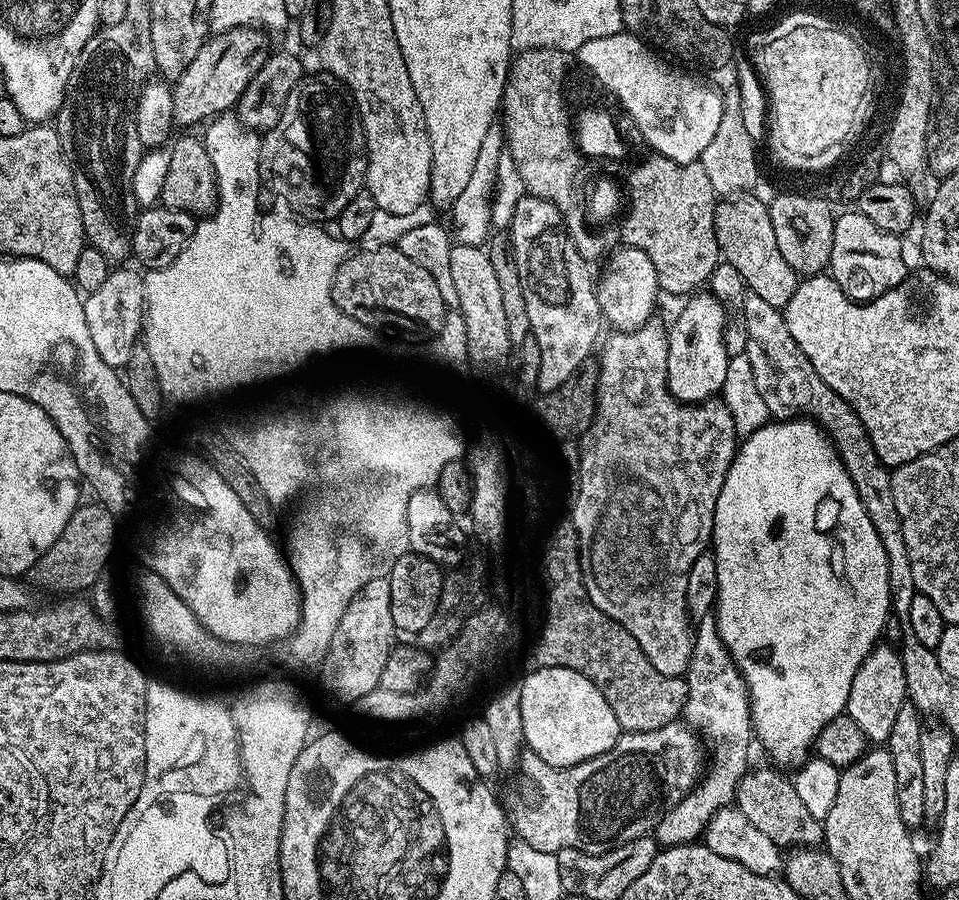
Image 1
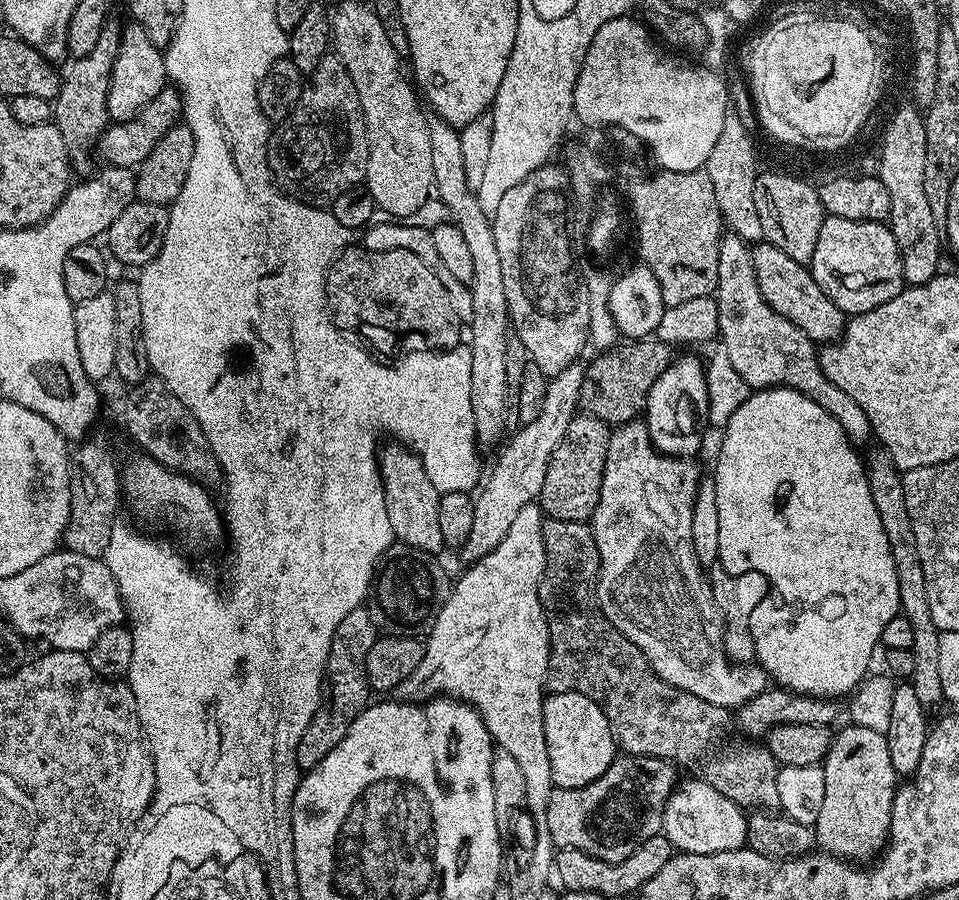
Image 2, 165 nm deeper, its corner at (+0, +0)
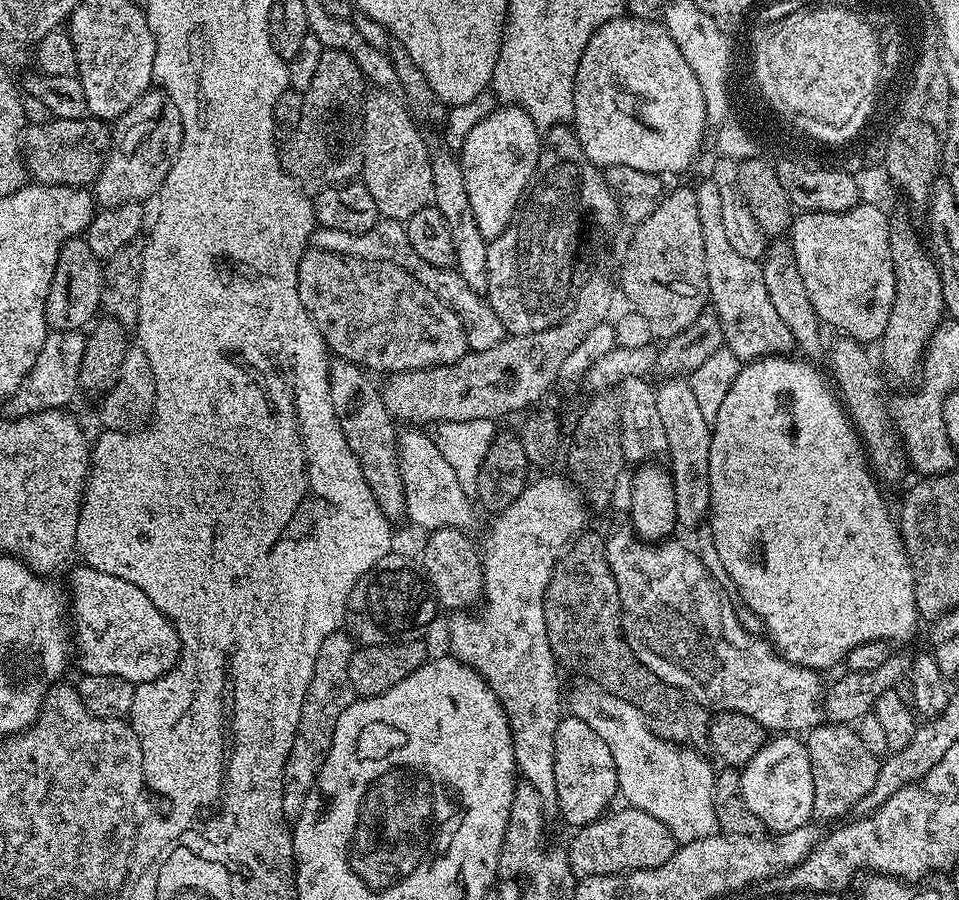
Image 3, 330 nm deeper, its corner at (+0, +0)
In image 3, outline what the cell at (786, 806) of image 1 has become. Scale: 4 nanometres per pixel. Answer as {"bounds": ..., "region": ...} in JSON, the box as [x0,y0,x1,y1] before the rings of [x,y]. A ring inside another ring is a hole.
{"bounds":[544,534,710,746],"region":[[[581,534],[572,541],[570,547],[560,557],[550,574],[550,582],[544,595],[544,617],[546,618],[546,638],[550,642],[550,650],[554,654],[557,665],[577,672],[577,677],[587,678],[591,683],[600,685],[605,692],[614,694],[626,702],[630,702],[644,719],[648,721],[652,731],[657,732],[664,740],[681,746],[700,746],[708,738],[710,723],[709,713],[697,700],[680,688],[670,686],[658,678],[630,650],[624,637],[624,629],[620,627],[620,595],[618,582],[614,582],[614,574],[610,570],[610,562],[606,558],[604,540],[601,537]]]}

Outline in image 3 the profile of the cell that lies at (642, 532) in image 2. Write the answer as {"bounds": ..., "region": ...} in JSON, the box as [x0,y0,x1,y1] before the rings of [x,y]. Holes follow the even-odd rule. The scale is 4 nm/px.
{"bounds":[604,522,826,734],"region":[[[624,522],[613,530],[604,540],[606,558],[610,562],[610,570],[614,574],[614,582],[618,582],[618,594],[620,595],[620,627],[624,629],[624,637],[630,646],[630,650],[650,669],[662,682],[670,686],[680,688],[686,695],[697,700],[706,710],[719,712],[737,712],[738,714],[748,715],[772,734],[804,734],[816,727],[822,720],[822,701],[826,691],[825,685],[820,685],[819,671],[810,668],[800,668],[797,664],[792,664],[784,660],[779,652],[775,651],[767,639],[759,636],[751,636],[746,630],[742,630],[742,622],[734,618],[732,600],[724,593],[725,589],[715,580],[702,566],[700,557],[696,555],[691,547],[679,544],[676,538],[669,538],[663,542],[645,542],[632,531],[631,523]]]}

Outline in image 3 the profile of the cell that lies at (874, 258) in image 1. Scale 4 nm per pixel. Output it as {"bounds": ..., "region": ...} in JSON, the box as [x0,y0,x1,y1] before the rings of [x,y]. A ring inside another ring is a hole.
{"bounds":[790,202,896,346],"region":[[[861,202],[856,207],[846,210],[845,212],[805,212],[801,211],[799,215],[793,219],[792,227],[790,229],[790,237],[792,236],[792,245],[790,251],[797,262],[798,271],[802,276],[803,285],[806,286],[807,297],[810,300],[813,310],[816,311],[817,318],[821,325],[832,328],[837,328],[841,337],[858,340],[861,344],[868,346],[870,342],[879,341],[880,336],[886,330],[886,322],[890,322],[890,310],[894,306],[894,294],[896,293],[896,279],[894,278],[894,266],[890,258],[890,234],[892,233],[892,226],[890,223],[890,216],[887,216],[882,209],[876,204],[868,204],[868,202]]]}

